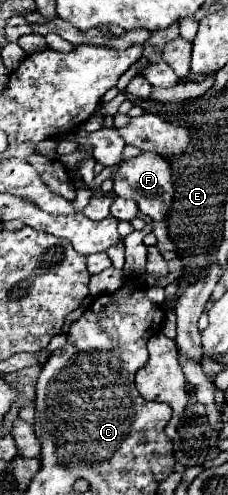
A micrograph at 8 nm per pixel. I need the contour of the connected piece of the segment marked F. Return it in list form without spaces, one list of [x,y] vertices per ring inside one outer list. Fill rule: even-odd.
[[[140,153],[138,157],[132,159],[124,159],[114,177],[114,193],[118,193],[124,199],[134,199],[138,203],[138,209],[148,215],[152,221],[162,221],[166,211],[172,205],[172,197],[174,197],[174,185],[172,185],[172,173],[170,173],[170,165],[168,161],[158,155],[158,153]]]

